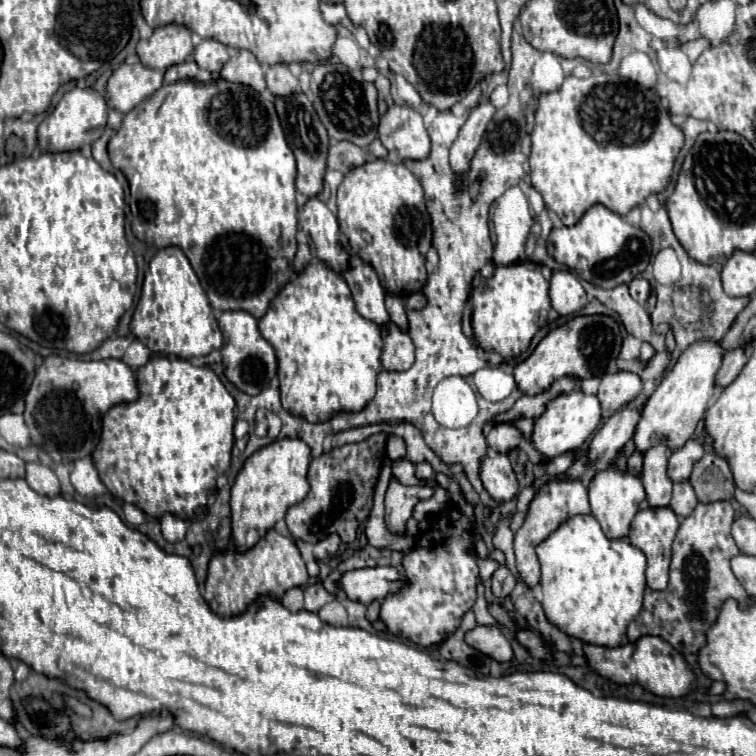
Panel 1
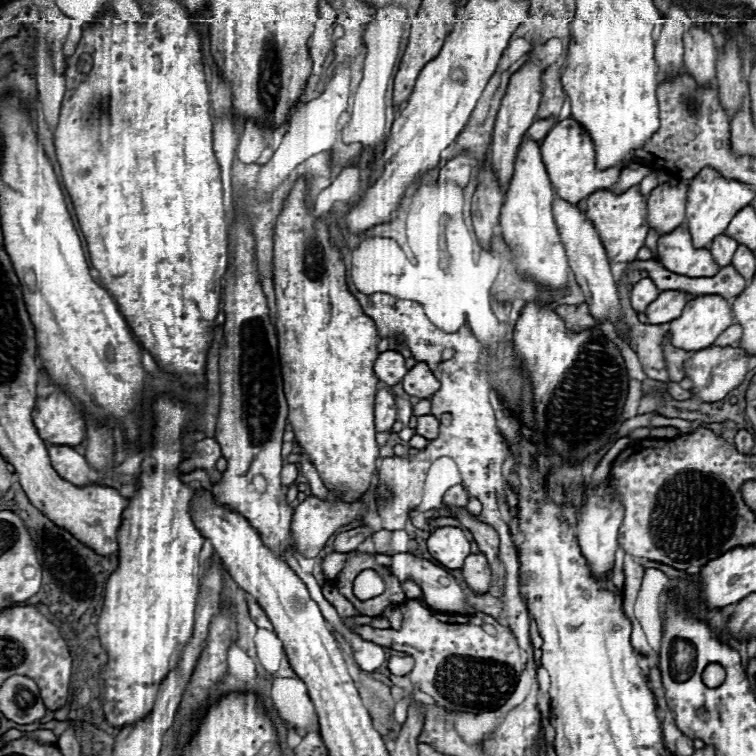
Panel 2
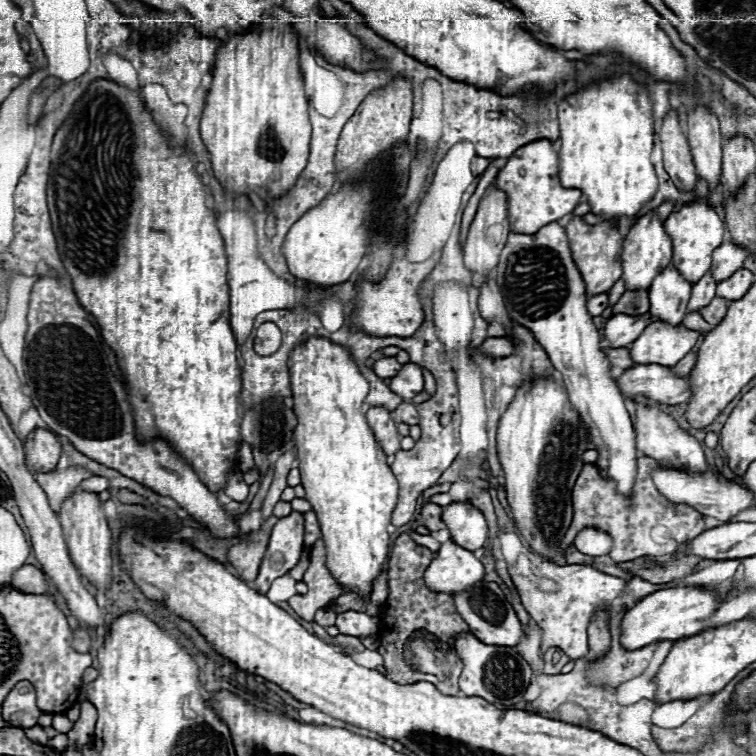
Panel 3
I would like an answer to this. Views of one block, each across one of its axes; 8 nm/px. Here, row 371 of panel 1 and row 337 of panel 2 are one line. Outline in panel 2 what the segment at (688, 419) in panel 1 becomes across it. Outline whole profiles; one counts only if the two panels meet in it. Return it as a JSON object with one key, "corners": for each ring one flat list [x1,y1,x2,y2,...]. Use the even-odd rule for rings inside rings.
{"corners":[[696,296,680,318,670,322,670,340,682,350,704,350,734,324,732,306,722,296]]}

